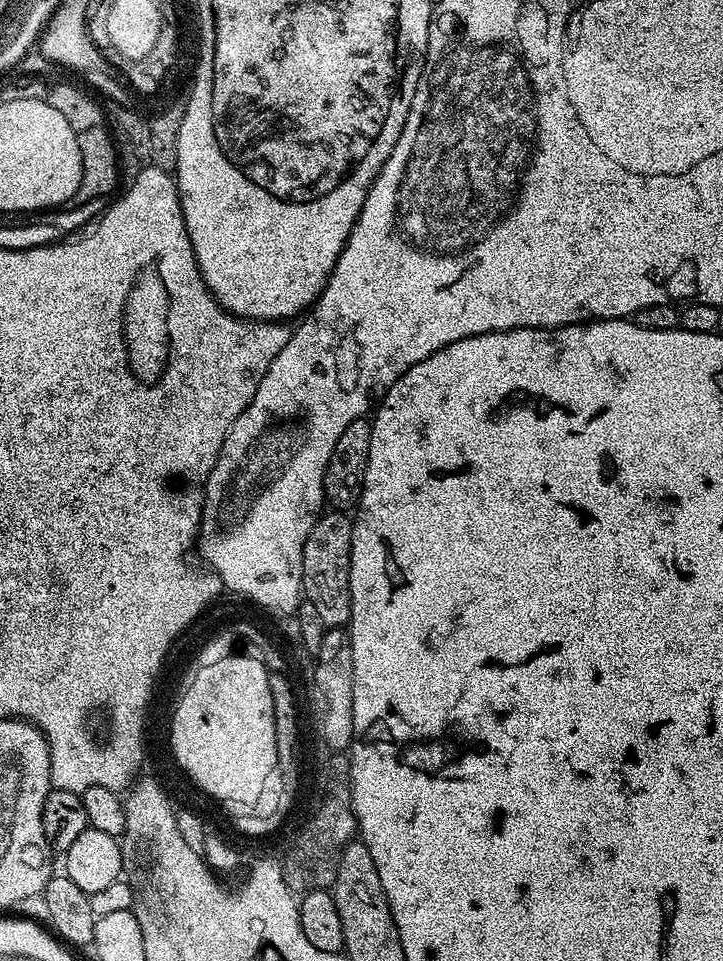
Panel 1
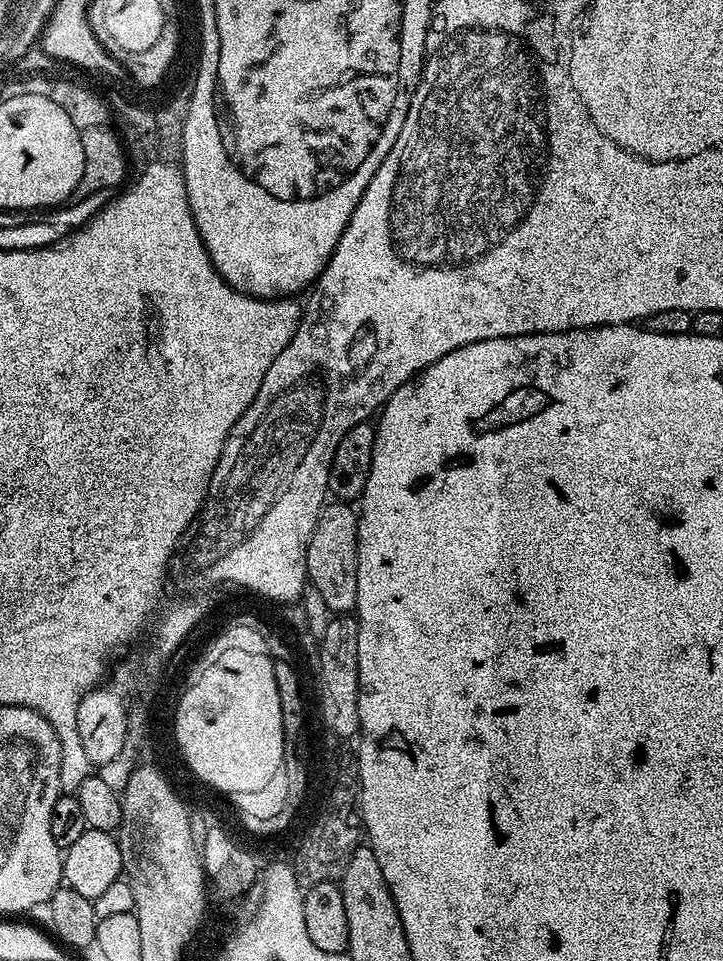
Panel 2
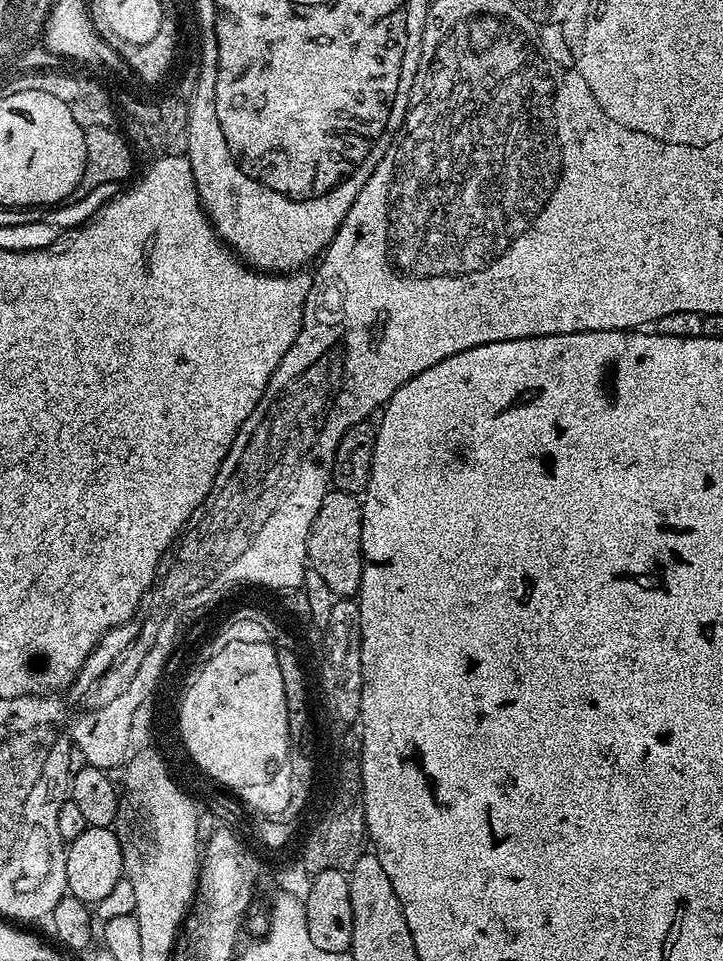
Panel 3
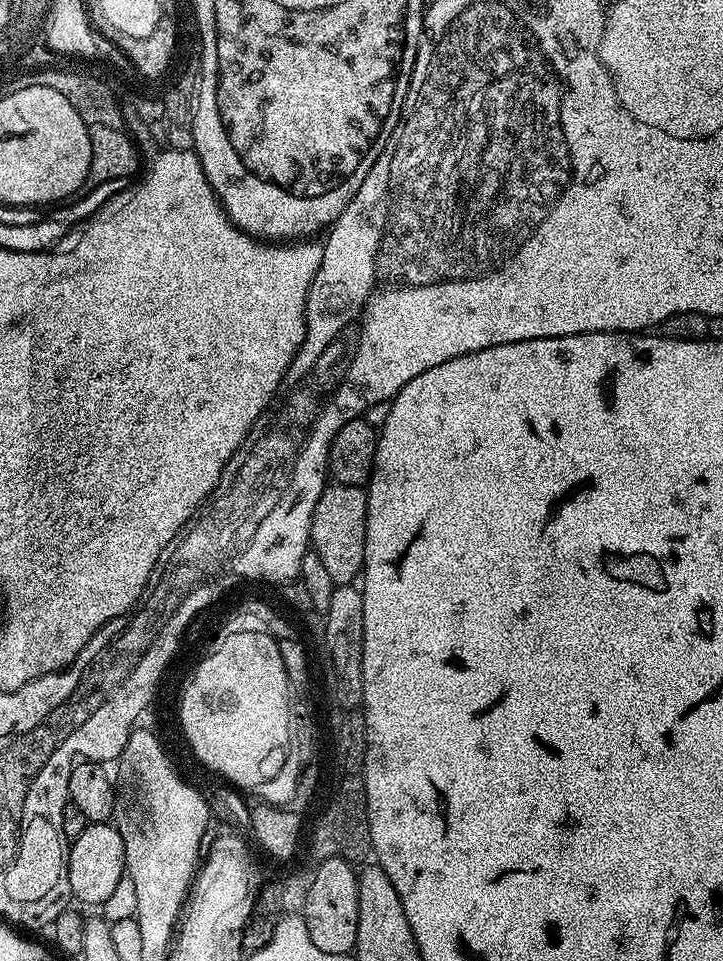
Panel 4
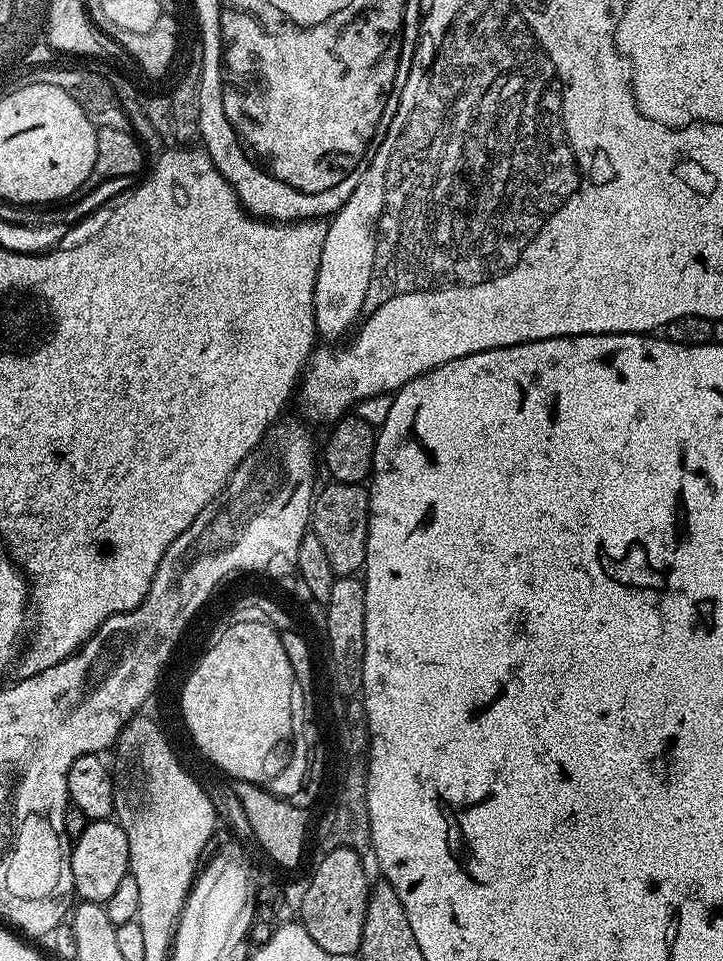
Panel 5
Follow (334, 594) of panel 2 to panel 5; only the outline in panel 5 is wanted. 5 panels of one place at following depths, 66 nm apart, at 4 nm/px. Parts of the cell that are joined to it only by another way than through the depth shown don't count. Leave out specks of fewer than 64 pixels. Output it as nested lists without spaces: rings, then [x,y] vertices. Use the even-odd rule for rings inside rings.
[[[331,481],[315,495],[313,509],[310,517],[312,534],[316,536],[323,547],[326,548],[326,556],[330,561],[332,572],[337,577],[357,575],[364,567],[366,538],[368,537],[368,512],[369,498],[368,488],[364,484],[338,483]]]

